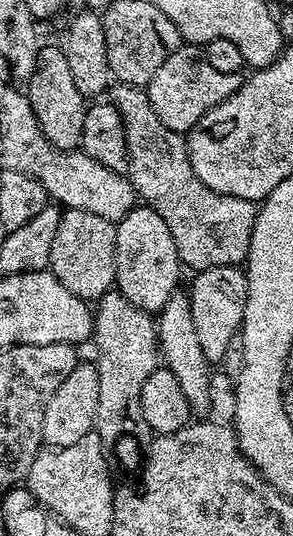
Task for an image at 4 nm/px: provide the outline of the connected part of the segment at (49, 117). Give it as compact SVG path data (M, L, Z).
M60 44L40 46L37 66L27 82L27 96L46 139L57 149L76 150L83 135L87 99L71 80L67 55Z

